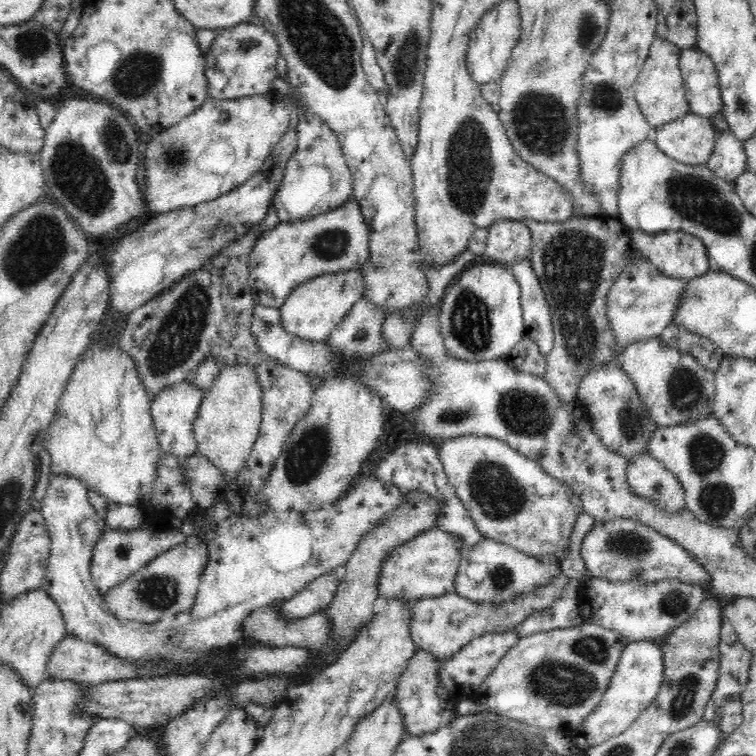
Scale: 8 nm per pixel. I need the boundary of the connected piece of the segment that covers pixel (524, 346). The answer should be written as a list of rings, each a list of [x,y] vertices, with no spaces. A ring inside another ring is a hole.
[[[525,336],[504,359],[510,367],[541,377],[548,366],[547,358],[540,353],[536,341],[528,336]]]

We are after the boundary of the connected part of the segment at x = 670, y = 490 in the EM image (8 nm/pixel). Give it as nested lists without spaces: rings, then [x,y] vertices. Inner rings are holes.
[[[647,452],[628,459],[627,483],[636,496],[641,496],[668,514],[676,514],[685,506],[681,482]]]

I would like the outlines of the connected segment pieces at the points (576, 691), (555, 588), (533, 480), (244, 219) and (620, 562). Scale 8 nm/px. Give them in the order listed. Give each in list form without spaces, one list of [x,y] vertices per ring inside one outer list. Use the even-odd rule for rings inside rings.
[[[583,622],[575,627],[554,629],[522,637],[511,645],[497,662],[495,669],[479,686],[481,702],[490,711],[497,711],[512,720],[518,720],[538,729],[562,730],[576,735],[579,724],[594,710],[608,688],[620,655],[629,643],[624,636],[599,624]]]
[[[563,573],[550,579],[546,584],[536,587],[529,595],[518,595],[503,605],[492,603],[476,603],[460,596],[455,590],[437,597],[417,599],[409,608],[412,618],[409,624],[410,636],[417,650],[431,652],[438,659],[447,659],[455,655],[462,647],[484,634],[512,632],[524,622],[532,612],[550,608],[558,598],[564,586],[571,578]]]
[[[459,436],[444,440],[437,451],[449,483],[456,489],[459,499],[484,538],[507,544],[536,559],[542,558],[542,555],[568,551],[572,527],[583,511],[580,498],[568,485],[550,476],[535,460],[530,460],[498,439]]]
[[[289,128],[268,155],[264,166],[244,184],[216,200],[151,217],[137,231],[125,235],[108,248],[101,260],[107,266],[111,285],[109,305],[113,311],[130,315],[176,284],[177,280],[197,271],[215,252],[219,253],[221,248],[236,242],[248,228],[264,220],[296,143],[296,131]]]
[[[634,519],[595,521],[591,531],[583,538],[580,556],[586,563],[589,576],[608,580],[643,580],[656,582],[675,578],[684,584],[704,586],[710,573],[698,560],[668,536],[647,527]]]

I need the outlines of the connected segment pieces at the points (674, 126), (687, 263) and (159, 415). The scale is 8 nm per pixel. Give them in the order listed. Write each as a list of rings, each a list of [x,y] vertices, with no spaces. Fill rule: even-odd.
[[[692,112],[656,127],[657,147],[666,156],[689,165],[706,164],[716,142],[710,118]]]
[[[631,229],[630,246],[649,260],[664,276],[687,280],[709,270],[708,253],[704,243],[693,234],[682,231],[647,233]]]
[[[188,379],[167,387],[152,398],[149,411],[156,425],[161,454],[173,454],[182,459],[195,454],[197,444],[194,436],[194,423],[198,417],[204,392],[199,386],[193,384],[193,379]]]

